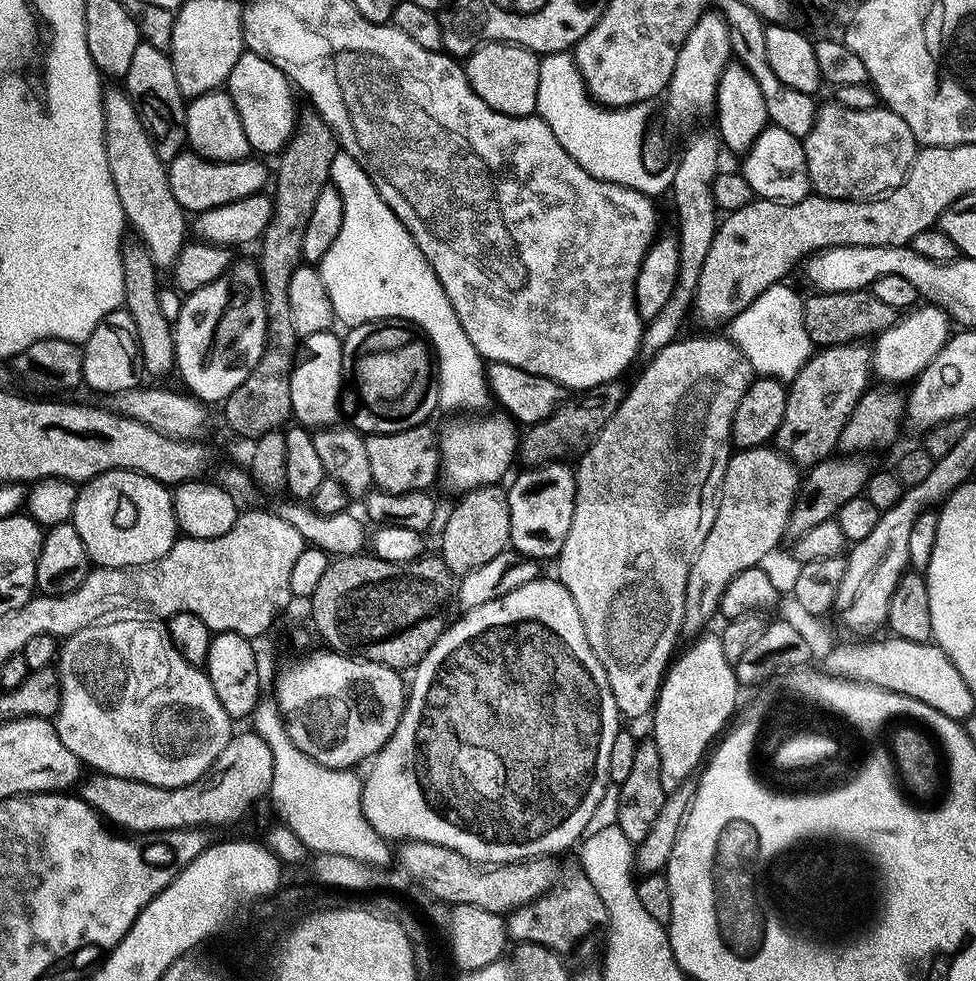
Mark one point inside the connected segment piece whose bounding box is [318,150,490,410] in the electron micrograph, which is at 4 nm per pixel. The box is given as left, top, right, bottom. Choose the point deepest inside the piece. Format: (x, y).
(374, 271)

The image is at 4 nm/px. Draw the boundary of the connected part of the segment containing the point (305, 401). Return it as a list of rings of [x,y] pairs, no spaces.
[[[335,331],[319,332],[303,337],[298,348],[296,365],[292,367],[292,377],[290,378],[290,402],[292,403],[293,417],[303,427],[309,430],[319,430],[335,425],[339,416],[342,416],[342,381],[344,371],[342,370],[342,350],[344,345],[341,337],[335,336]]]

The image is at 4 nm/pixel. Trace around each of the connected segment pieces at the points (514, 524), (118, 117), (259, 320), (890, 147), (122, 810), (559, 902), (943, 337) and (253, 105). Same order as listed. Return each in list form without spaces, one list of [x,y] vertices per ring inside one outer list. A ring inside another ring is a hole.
[[[564,462],[541,464],[539,468],[525,467],[524,473],[512,485],[507,485],[511,551],[537,562],[559,557],[562,542],[566,542],[566,534],[570,534],[576,501],[576,474],[568,467]]]
[[[123,87],[108,88],[104,93],[104,145],[106,146],[106,158],[110,166],[110,178],[114,182],[114,190],[118,194],[118,202],[124,211],[124,219],[130,225],[140,243],[150,250],[150,258],[154,258],[157,269],[168,270],[176,263],[178,254],[185,246],[186,237],[190,232],[190,224],[186,219],[184,208],[174,198],[170,190],[168,181],[168,169],[165,161],[158,158],[158,154],[152,145],[152,138],[144,128],[144,123],[140,121],[140,116],[136,112],[136,107],[132,104],[132,99],[128,97],[127,91]]]
[[[248,260],[233,263],[221,279],[210,282],[198,290],[187,293],[180,305],[180,313],[174,321],[174,335],[178,341],[178,372],[184,379],[183,387],[201,402],[216,400],[223,402],[227,396],[234,394],[246,374],[258,366],[268,333],[268,304],[264,301],[264,285],[260,269]]]
[[[831,102],[832,104],[821,103],[816,109],[816,121],[810,130],[810,134],[806,134],[802,138],[804,145],[804,153],[806,154],[806,166],[808,167],[808,176],[812,180],[812,186],[815,195],[825,196],[831,200],[875,200],[891,192],[892,189],[898,187],[900,183],[908,176],[910,166],[914,162],[918,151],[918,145],[914,134],[910,134],[910,126],[906,126],[906,122],[902,122],[902,118],[898,118],[898,114],[894,114],[886,106],[877,106],[870,110],[850,110],[850,106],[842,106],[839,102]]]
[[[248,730],[237,731],[229,740],[226,750],[218,754],[211,768],[193,784],[163,788],[124,777],[92,774],[88,781],[85,779],[79,785],[78,795],[109,821],[114,820],[138,832],[167,834],[173,830],[204,830],[208,828],[207,824],[234,823],[243,812],[251,810],[252,804],[269,795],[273,778],[274,758],[270,746],[266,746],[255,730]]]
[[[576,874],[573,880],[567,880],[557,884],[534,902],[507,913],[509,941],[517,945],[541,944],[557,952],[559,956],[568,958],[571,957],[571,952],[582,951],[591,936],[605,931],[608,911],[602,898],[598,898],[596,887],[583,874]]]
[[[925,303],[923,307],[901,315],[894,326],[875,337],[872,348],[872,376],[880,379],[877,381],[888,386],[903,385],[903,380],[915,381],[920,371],[940,353],[942,346],[947,342],[950,335],[948,313],[935,304]]]
[[[246,50],[238,62],[234,62],[234,70],[230,70],[226,91],[238,110],[238,118],[242,118],[242,130],[246,130],[249,149],[253,153],[279,153],[291,140],[298,124],[298,107],[292,97],[294,88],[284,72],[266,62],[266,58]]]

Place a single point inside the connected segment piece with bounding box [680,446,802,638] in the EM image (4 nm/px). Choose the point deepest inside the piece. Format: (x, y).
(760, 485)

